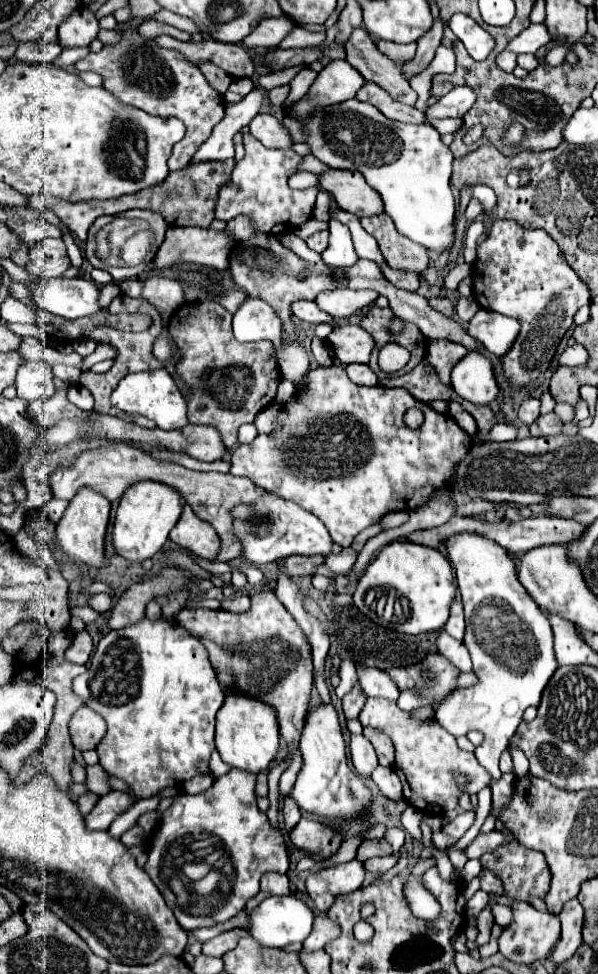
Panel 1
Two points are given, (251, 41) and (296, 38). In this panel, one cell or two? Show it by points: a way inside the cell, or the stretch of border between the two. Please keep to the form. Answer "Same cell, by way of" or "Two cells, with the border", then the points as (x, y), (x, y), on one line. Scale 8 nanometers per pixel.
Two cells, with the border (279, 47), (280, 43), (282, 42), (282, 39), (284, 39), (284, 37), (286, 37), (286, 35), (288, 35), (288, 33), (294, 28), (294, 24)

